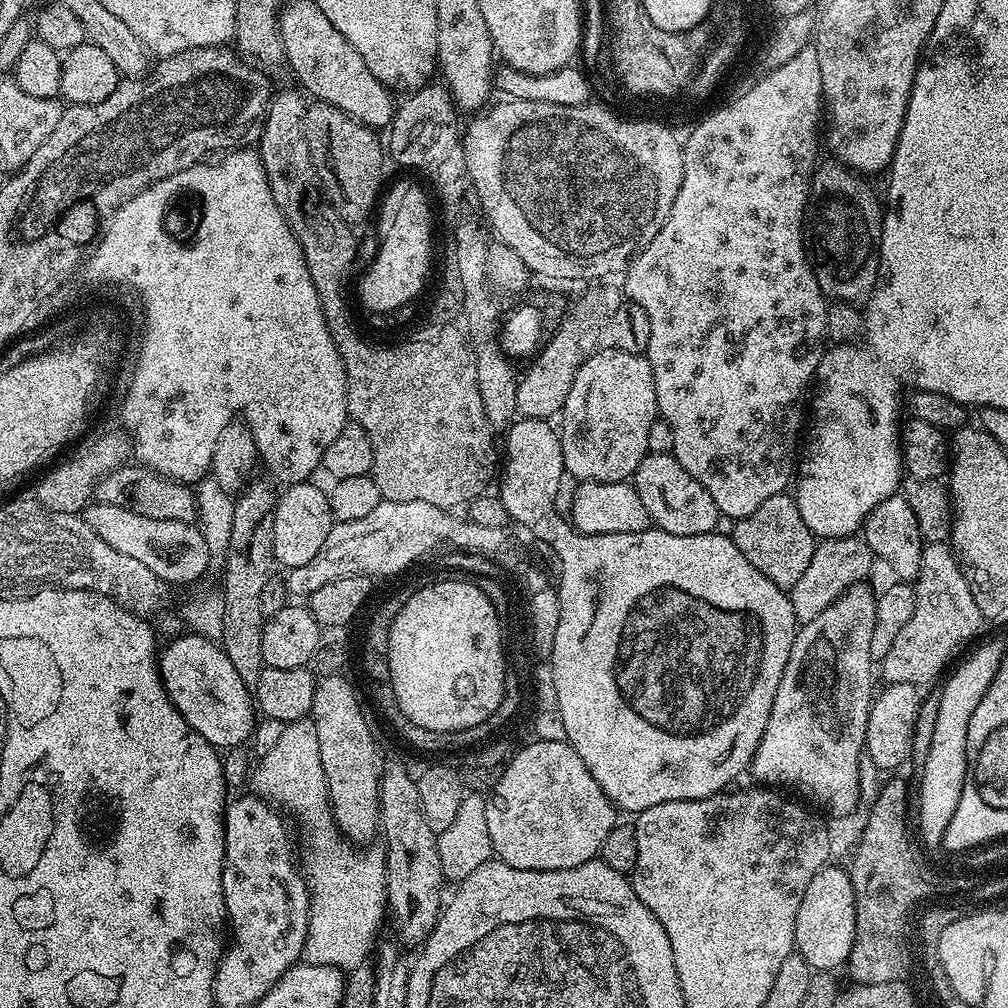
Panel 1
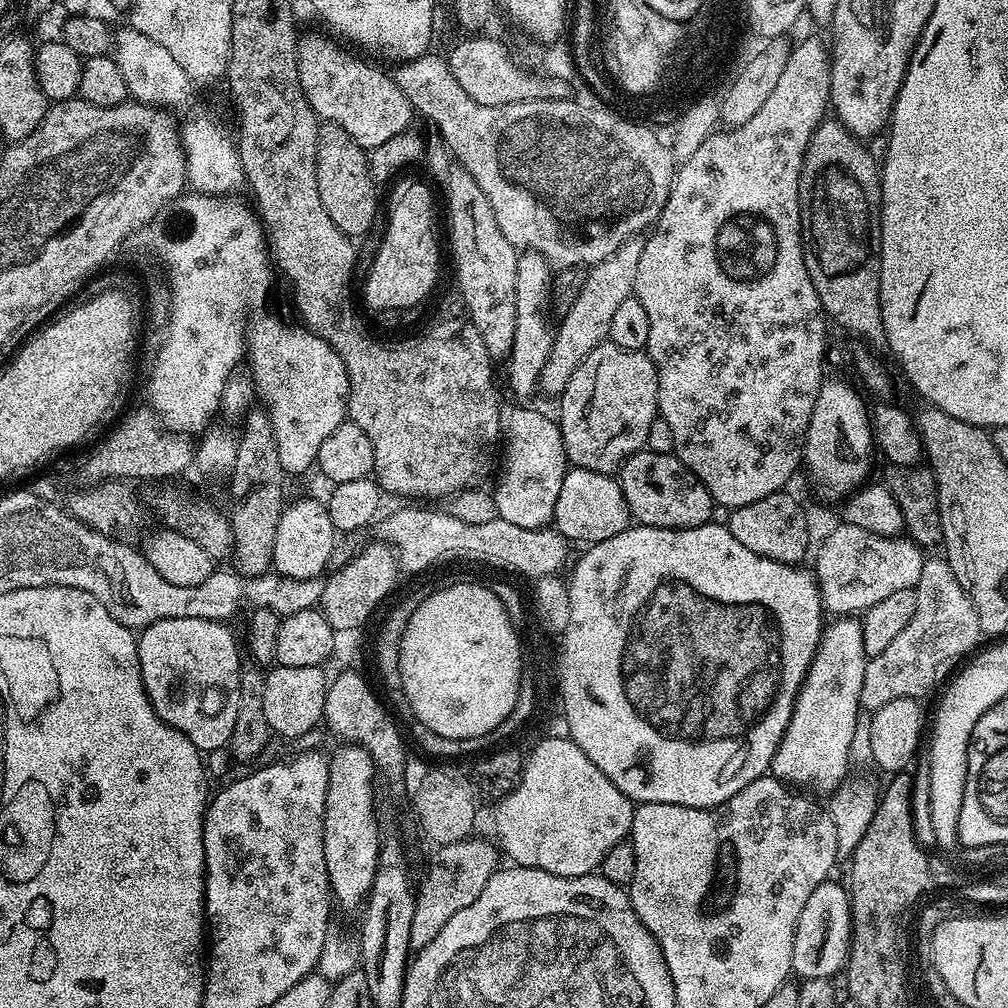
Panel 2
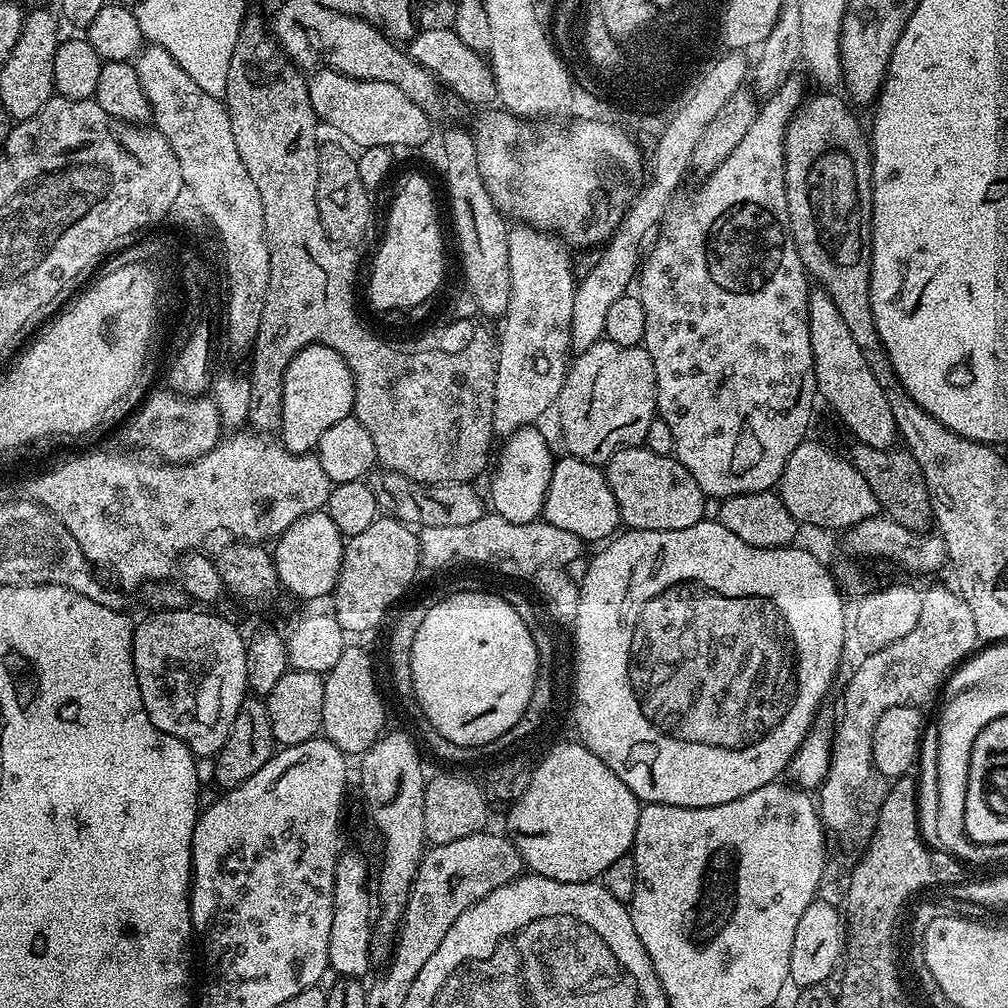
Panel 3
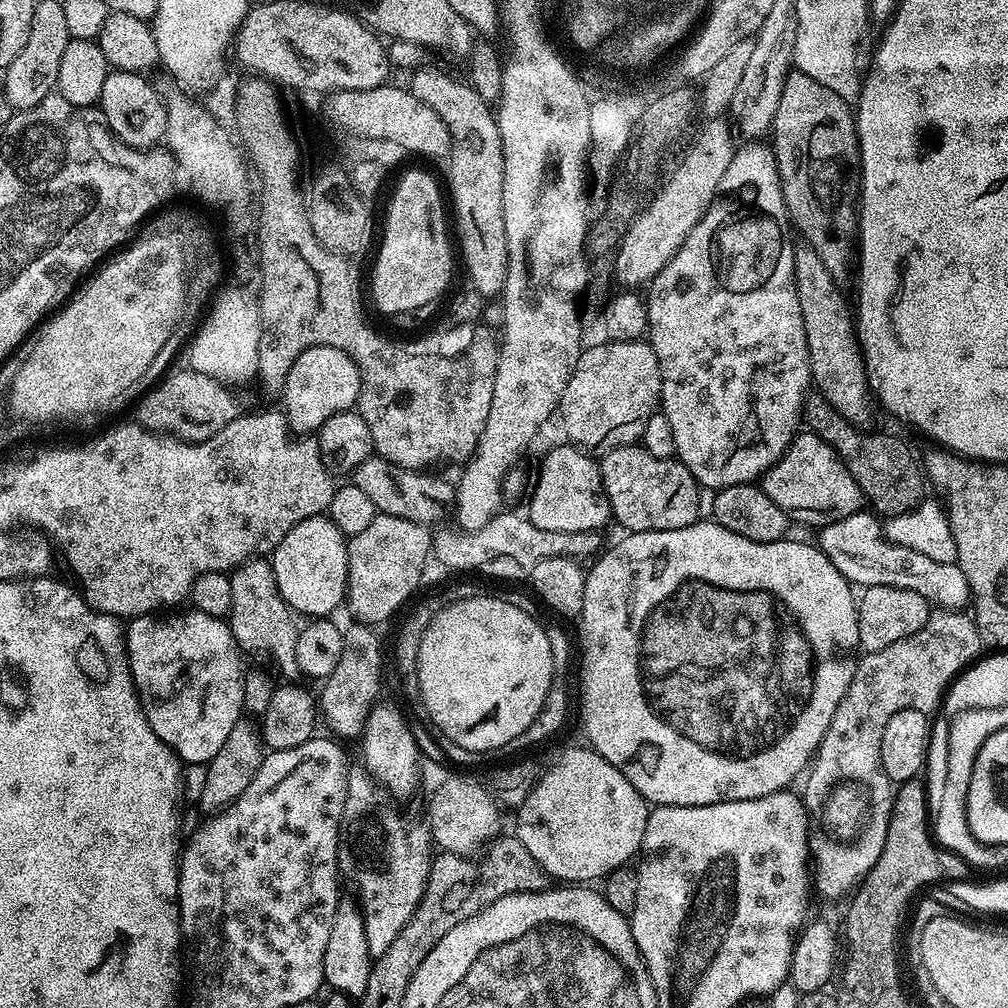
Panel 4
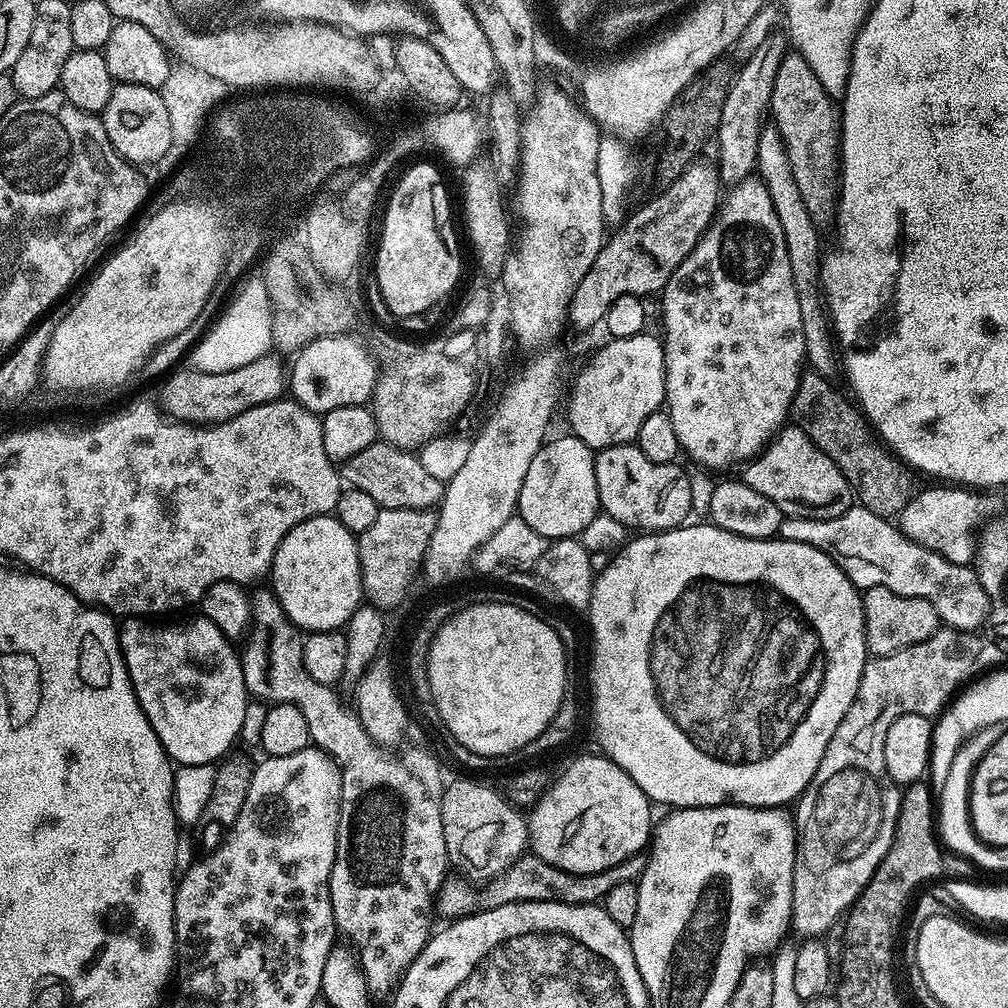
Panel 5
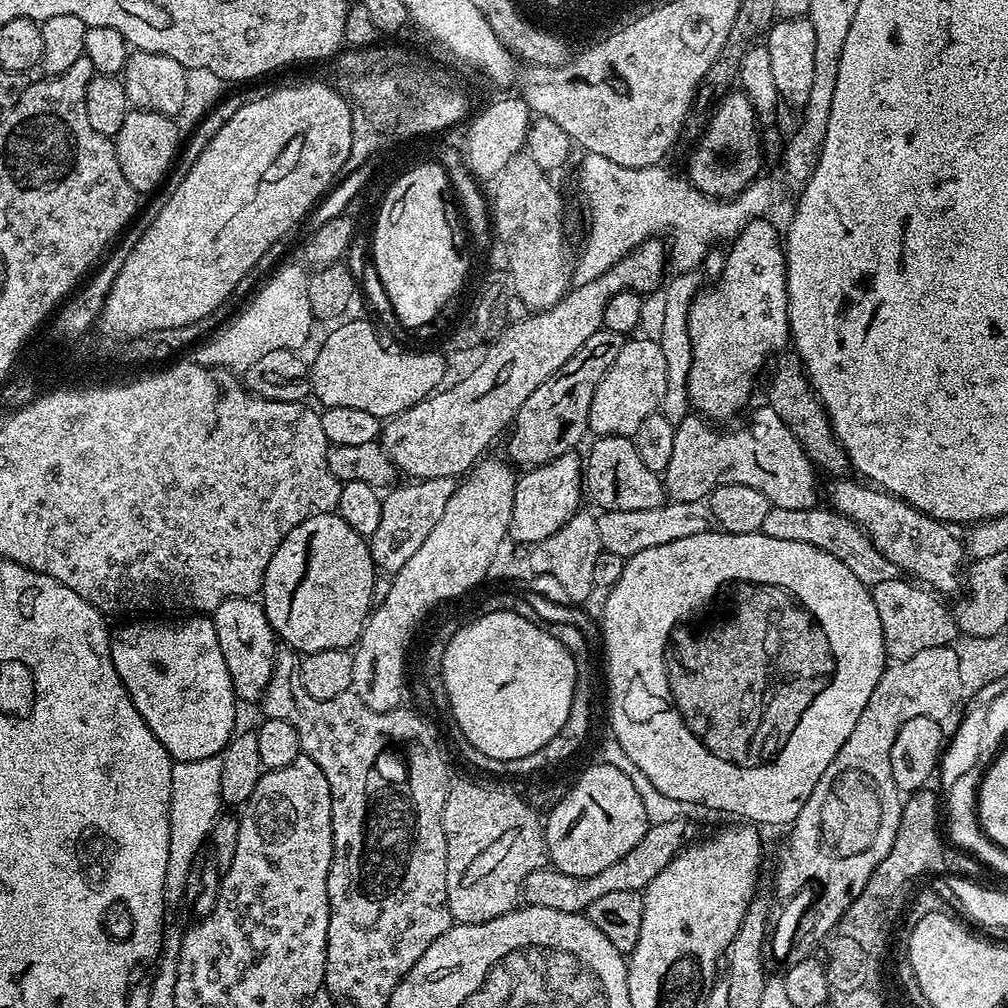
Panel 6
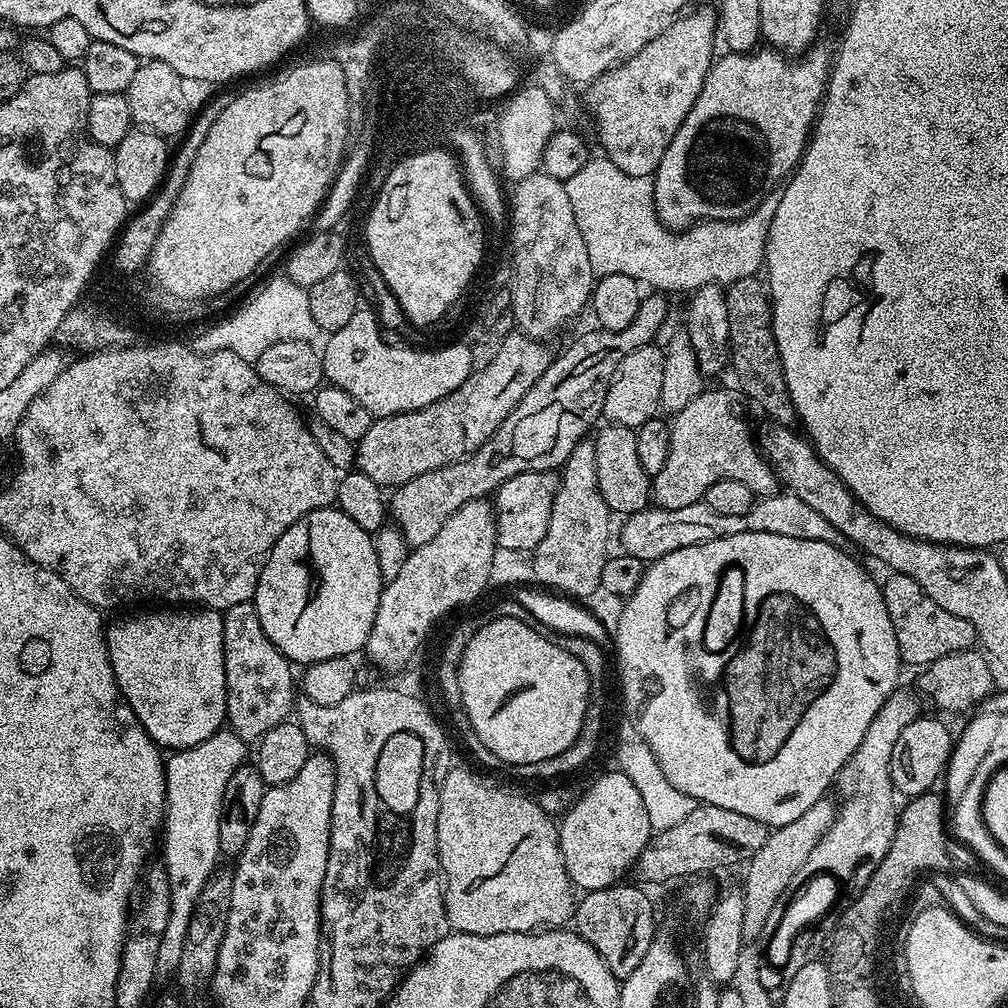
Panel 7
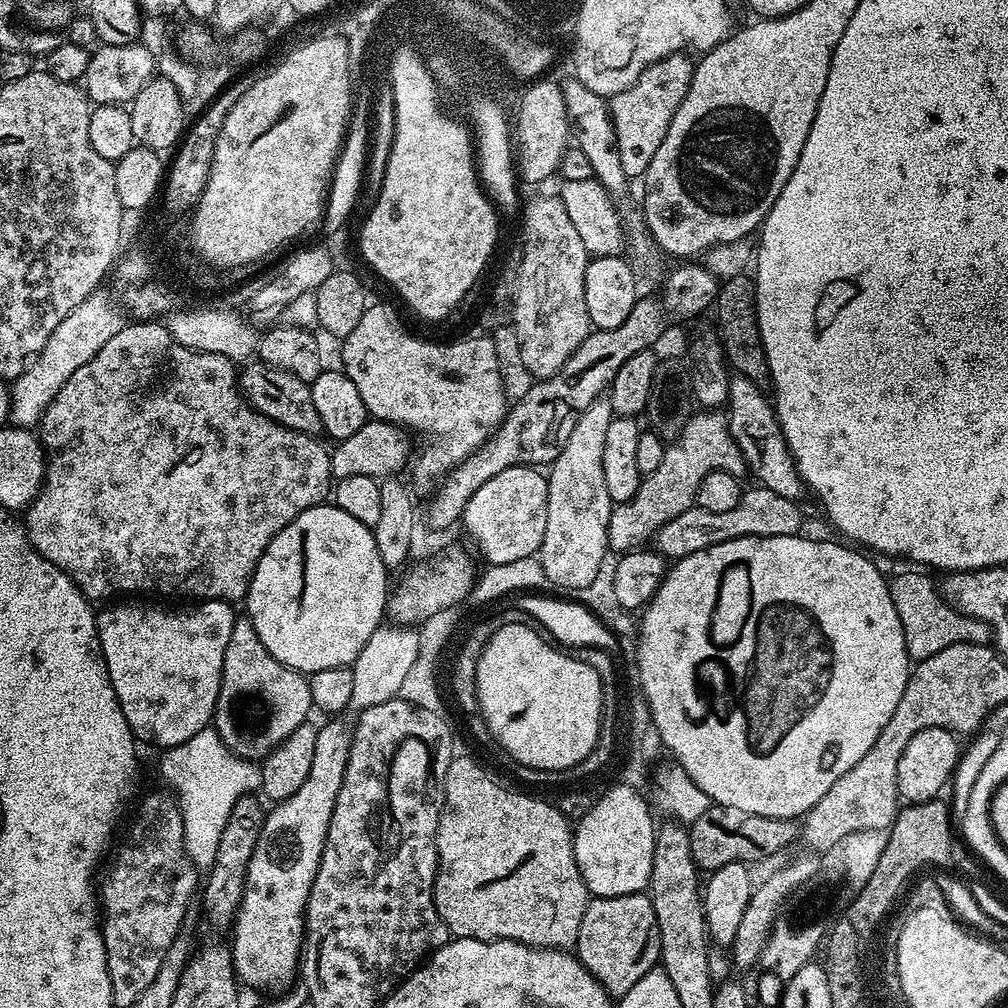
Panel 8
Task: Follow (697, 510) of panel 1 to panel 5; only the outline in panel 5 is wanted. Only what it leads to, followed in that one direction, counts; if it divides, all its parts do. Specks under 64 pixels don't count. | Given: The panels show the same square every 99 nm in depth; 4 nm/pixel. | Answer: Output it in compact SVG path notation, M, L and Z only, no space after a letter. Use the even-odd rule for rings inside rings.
M635 443L599 449L595 453L595 458L598 498L603 515L612 516L629 530L640 528L636 530L643 530L648 534L679 528L689 519L688 511L692 508L692 484L688 481L687 474L679 468L679 463L655 464L650 462Z

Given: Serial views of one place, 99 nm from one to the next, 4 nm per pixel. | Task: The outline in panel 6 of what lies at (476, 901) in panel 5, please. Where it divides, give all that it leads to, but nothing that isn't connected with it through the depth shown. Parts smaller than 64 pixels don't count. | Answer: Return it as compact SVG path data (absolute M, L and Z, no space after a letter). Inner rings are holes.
M684 818L672 822L649 824L646 834L638 838L638 846L629 850L618 862L606 866L606 870L598 870L593 876L571 876L562 874L558 869L545 866L526 874L522 889L522 900L525 905L546 906L546 910L562 910L563 912L587 913L590 902L602 898L611 892L630 890L631 892L643 893L666 866L679 854L680 849L685 847L688 836L688 824Z

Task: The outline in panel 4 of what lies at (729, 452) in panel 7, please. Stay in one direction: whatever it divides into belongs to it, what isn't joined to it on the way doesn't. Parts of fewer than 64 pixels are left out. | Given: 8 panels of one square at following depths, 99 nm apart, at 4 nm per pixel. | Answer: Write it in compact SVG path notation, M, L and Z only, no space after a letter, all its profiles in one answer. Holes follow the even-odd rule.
M807 430L797 431L787 450L763 474L762 487L766 498L785 512L789 521L813 524L816 530L861 511L865 503L858 482L850 478L850 470L846 470L835 450Z

